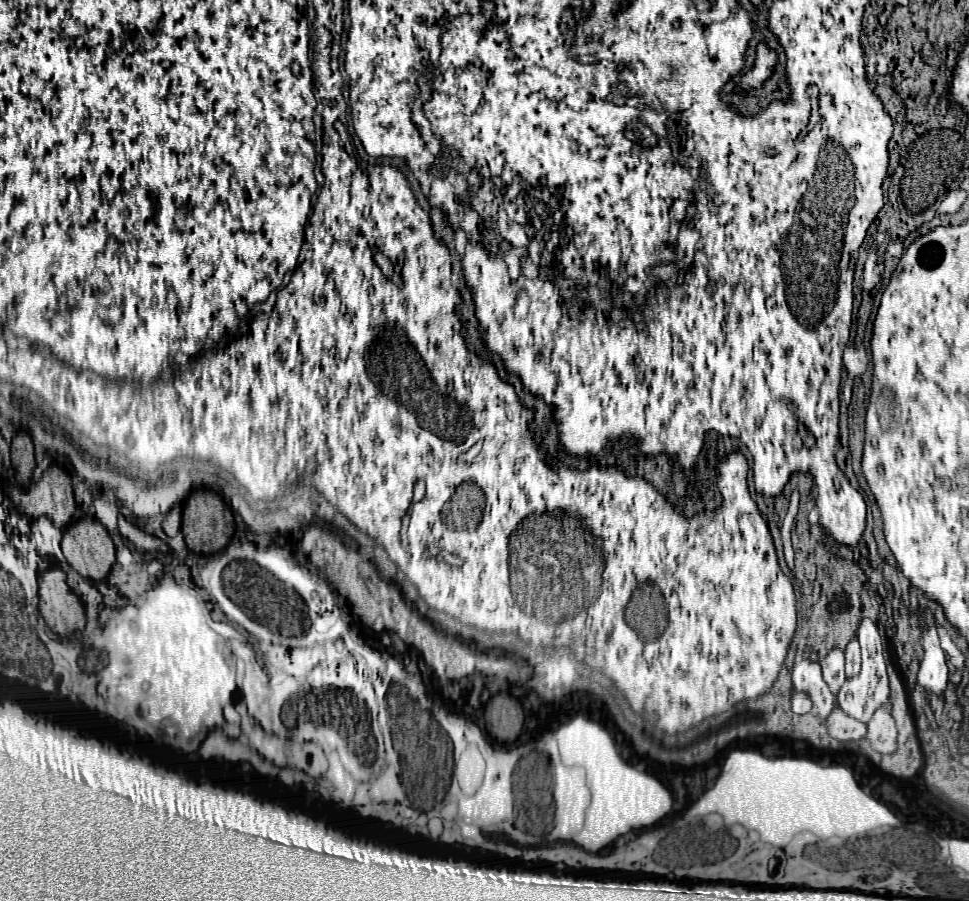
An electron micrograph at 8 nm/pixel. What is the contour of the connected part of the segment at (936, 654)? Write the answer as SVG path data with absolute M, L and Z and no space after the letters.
M921 620L921 636L925 654L921 660L917 682L933 694L943 694L947 688L947 660L939 646L935 624Z

